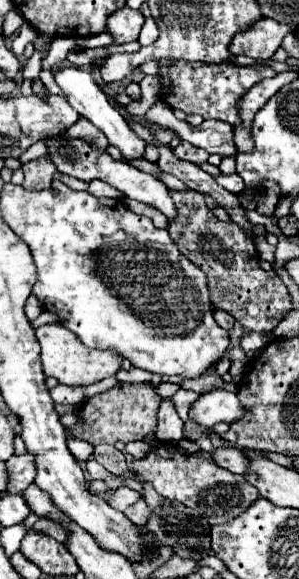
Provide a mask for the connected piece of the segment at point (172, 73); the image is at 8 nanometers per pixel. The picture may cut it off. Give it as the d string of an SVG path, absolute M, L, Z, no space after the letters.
M235 59L223 63L189 63L189 61L159 61L159 83L161 83L161 99L171 109L181 109L187 115L197 113L203 119L219 119L231 125L239 125L237 101L261 79L275 77L277 73L269 65L247 65L241 67Z

